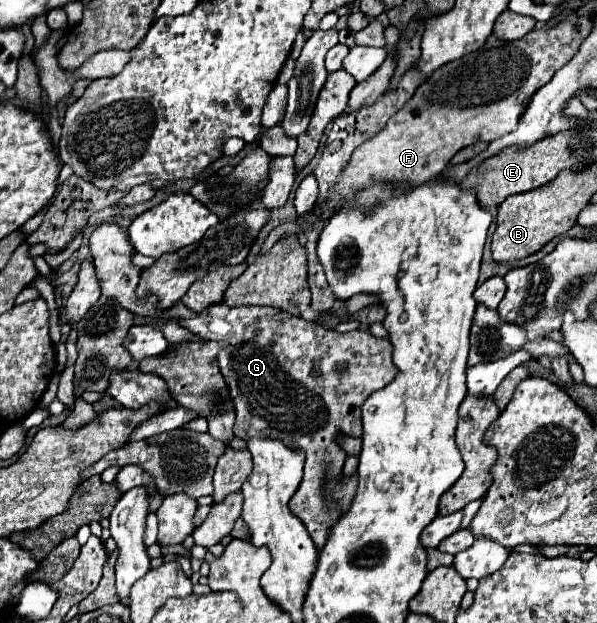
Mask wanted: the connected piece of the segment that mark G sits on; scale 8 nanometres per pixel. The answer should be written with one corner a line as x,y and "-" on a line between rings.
179,301
173,305
173,309
165,313
169,317
179,319
181,325
187,327
189,331
205,339
225,343
225,349
219,351
217,363
227,381
229,395
235,403
235,413
237,413
235,437
243,441
249,441
253,437
281,439
285,445
289,445
289,449
297,449
305,453
303,481
297,493
291,497
289,507
303,521
311,539
321,549
329,529
341,517
339,503
329,501
327,489
325,489
331,477
341,475
341,469
347,457
345,451
337,445
335,437
337,433
343,433
349,437
361,437
361,403
373,391
389,385
397,377
399,369
393,365
391,343
387,339
377,339
367,331
337,333
325,327
319,327
311,321
305,321
303,317
281,315
277,309
269,309
269,307
227,307
219,303
209,307
203,313
195,313

